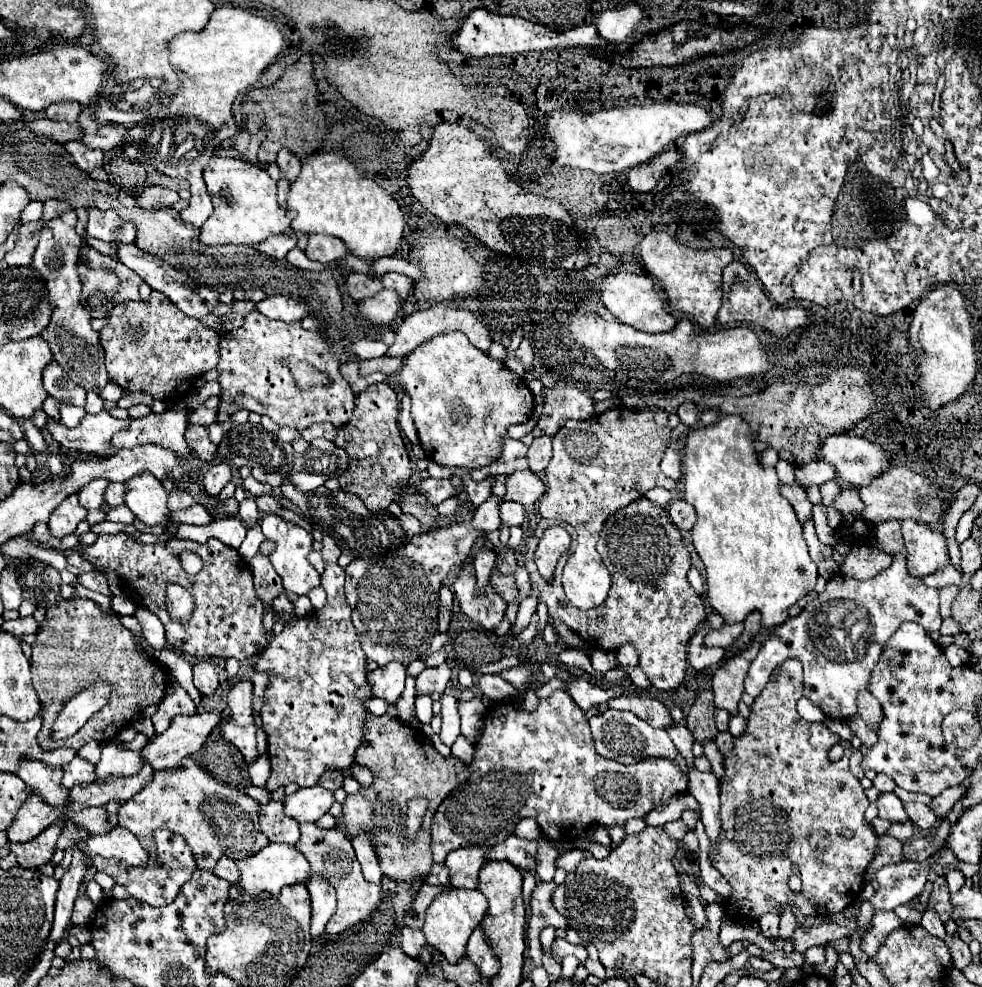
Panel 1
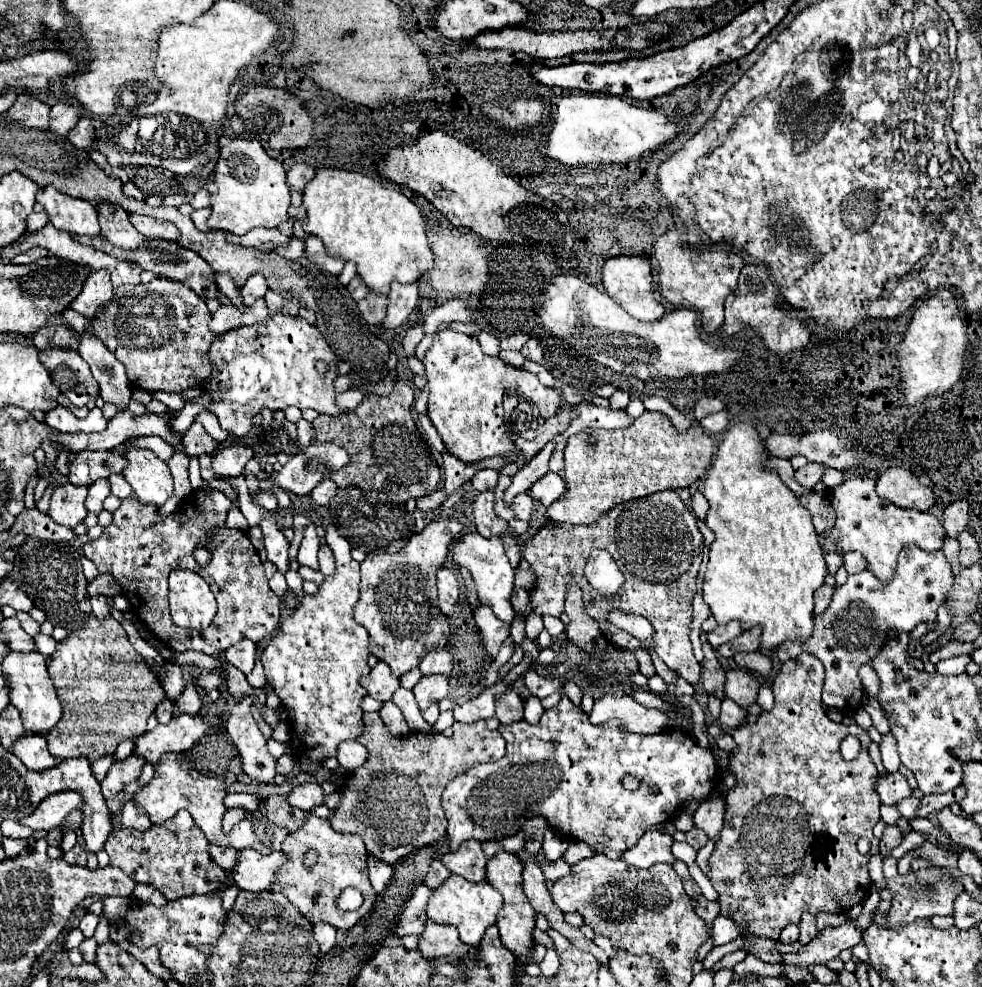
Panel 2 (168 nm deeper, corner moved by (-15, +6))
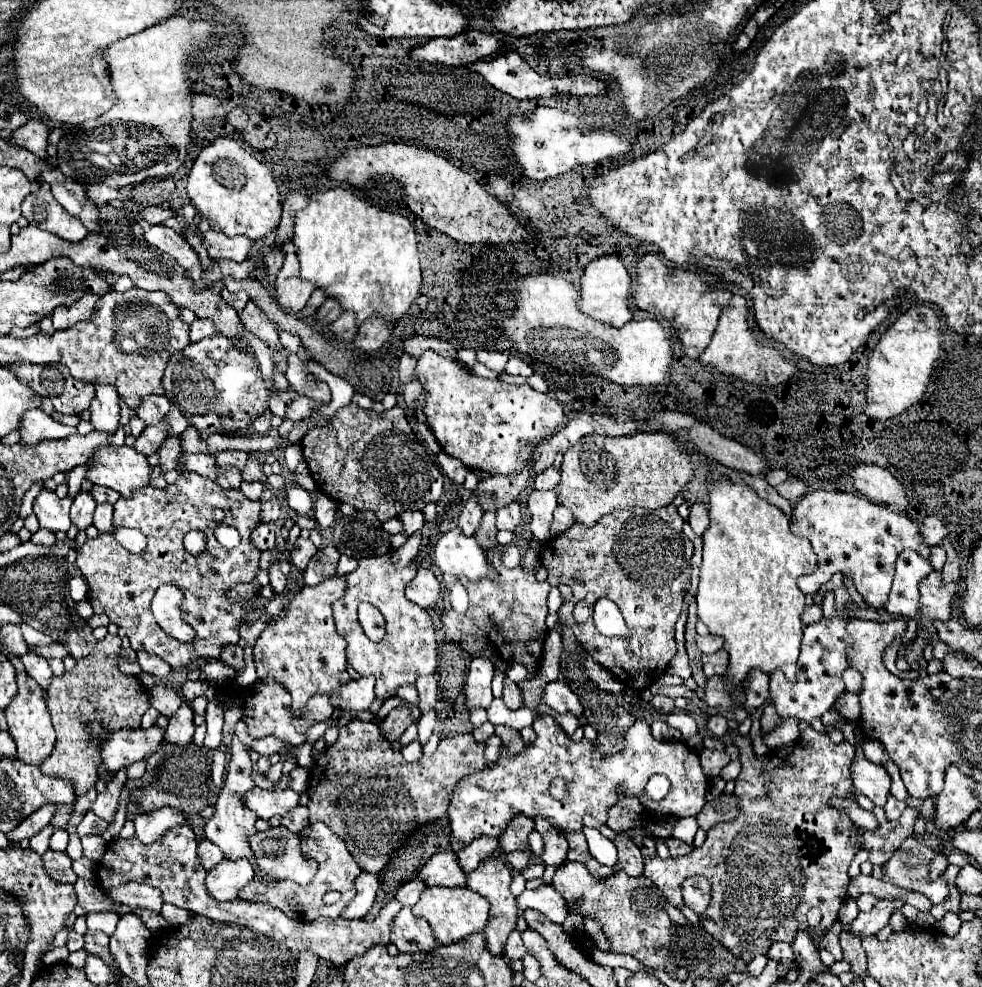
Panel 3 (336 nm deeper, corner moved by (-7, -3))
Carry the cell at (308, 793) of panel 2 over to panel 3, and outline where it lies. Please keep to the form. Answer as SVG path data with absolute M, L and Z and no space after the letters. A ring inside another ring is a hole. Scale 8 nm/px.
M249 790L243 796L243 806L253 810L259 818L269 820L271 816L283 816L299 804L299 794L293 790Z

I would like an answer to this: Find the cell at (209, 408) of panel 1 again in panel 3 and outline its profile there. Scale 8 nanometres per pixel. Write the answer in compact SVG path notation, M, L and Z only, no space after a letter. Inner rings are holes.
M159 422L155 426L145 426L141 436L135 440L137 442L137 452L149 456L159 450L161 442L167 438L167 422Z

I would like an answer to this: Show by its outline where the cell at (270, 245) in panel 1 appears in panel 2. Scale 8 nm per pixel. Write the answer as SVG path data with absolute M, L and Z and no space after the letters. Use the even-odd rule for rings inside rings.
M259 227L259 229L251 229L249 233L245 235L227 235L227 239L235 245L247 245L247 247L255 247L259 251L273 251L275 247L281 247L281 245L287 245L287 241L291 241L291 237L283 235L279 229L265 229L265 227Z

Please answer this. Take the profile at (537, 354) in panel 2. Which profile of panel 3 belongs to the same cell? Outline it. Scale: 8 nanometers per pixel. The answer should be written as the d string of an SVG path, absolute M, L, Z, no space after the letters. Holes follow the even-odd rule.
M511 356L511 358L509 358L505 372L507 372L507 374L513 374L513 376L531 376L531 374L533 374L531 366L529 366L529 364L525 364L523 360L515 358L515 356Z

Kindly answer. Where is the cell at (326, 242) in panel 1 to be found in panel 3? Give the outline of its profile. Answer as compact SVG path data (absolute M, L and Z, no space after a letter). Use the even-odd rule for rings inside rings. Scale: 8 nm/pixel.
M287 252L285 254L285 264L279 270L277 282L275 282L275 298L277 298L277 302L283 308L291 310L291 312L299 312L307 304L313 290L315 288L313 288L311 282L299 278L297 254Z

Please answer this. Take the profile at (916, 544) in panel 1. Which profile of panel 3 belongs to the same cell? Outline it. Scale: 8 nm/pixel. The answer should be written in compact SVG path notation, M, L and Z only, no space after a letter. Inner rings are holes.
M815 490L805 494L793 508L791 532L809 538L819 558L815 572L797 580L797 586L805 596L815 594L833 574L841 572L851 576L865 604L875 610L881 610L887 604L895 574L895 560L903 550L911 548L917 554L923 554L923 558L931 556L931 550L919 538L915 522L887 506L873 504L863 496L847 492Z

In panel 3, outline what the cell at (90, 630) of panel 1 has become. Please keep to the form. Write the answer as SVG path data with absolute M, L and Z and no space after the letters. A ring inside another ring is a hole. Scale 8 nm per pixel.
M107 634L89 656L81 658L73 672L65 672L63 676L55 676L47 690L47 708L57 732L57 744L53 754L39 766L43 774L55 778L67 778L73 784L75 796L83 796L97 782L99 770L99 744L91 740L91 732L79 720L79 704L81 700L89 700L97 706L101 720L109 726L109 730L119 728L137 728L141 716L149 710L147 690L135 676L127 676L117 668L117 652L121 650L121 638L117 634Z

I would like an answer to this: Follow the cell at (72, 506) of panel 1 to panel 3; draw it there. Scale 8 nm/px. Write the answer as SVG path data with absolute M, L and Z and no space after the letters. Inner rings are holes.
M41 488L37 498L33 500L33 514L37 516L41 528L49 532L67 532L71 526L69 520L69 508L71 498L59 498L55 492Z

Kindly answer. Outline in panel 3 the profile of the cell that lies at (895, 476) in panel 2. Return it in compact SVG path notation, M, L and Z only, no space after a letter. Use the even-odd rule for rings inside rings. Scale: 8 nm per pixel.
M857 464L851 470L851 480L859 494L863 494L865 498L877 504L887 504L889 508L894 506L900 512L909 508L903 485L897 482L887 470L875 464Z

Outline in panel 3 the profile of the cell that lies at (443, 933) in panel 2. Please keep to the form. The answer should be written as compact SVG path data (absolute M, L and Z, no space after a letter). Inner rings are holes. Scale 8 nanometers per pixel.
M401 908L391 924L391 942L399 948L399 952L427 952L437 946L429 922L411 914L411 908Z

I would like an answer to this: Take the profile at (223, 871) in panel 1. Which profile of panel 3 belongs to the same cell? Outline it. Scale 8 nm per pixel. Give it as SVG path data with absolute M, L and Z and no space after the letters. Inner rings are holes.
M205 838L205 840L199 844L199 860L201 860L201 864L203 864L205 870L211 870L213 866L217 866L223 858L225 858L223 852L221 852L211 840Z

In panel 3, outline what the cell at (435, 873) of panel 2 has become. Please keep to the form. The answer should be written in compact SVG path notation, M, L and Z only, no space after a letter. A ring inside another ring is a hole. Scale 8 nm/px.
M413 878L413 880L405 882L405 884L397 890L395 900L397 900L401 906L415 906L415 904L419 902L419 896L421 896L421 892L423 892L423 890L425 890L423 880Z

